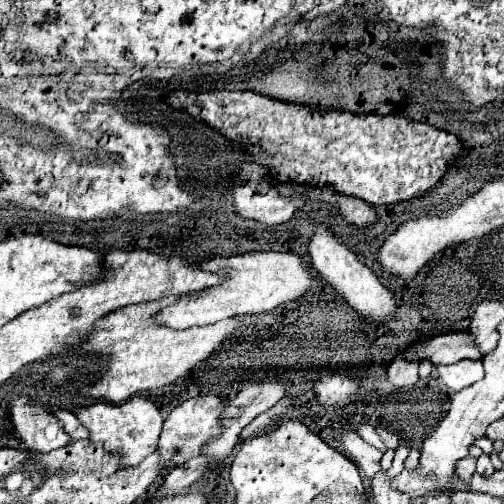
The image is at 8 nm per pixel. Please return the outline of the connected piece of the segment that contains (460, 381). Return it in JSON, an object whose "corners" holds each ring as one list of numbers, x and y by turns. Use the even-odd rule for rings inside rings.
{"corners":[[471,360,471,362,457,362,447,366,437,366,439,378,455,392,471,386,473,382,483,378,483,362]]}

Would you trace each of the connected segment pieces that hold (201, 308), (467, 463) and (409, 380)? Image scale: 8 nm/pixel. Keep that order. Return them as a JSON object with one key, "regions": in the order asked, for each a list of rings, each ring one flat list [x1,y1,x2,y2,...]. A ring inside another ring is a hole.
{"regions":[[[249,252,241,256,217,256,213,260,197,264,207,272,225,276,225,282,199,290,189,296,181,296,175,304,163,308,155,314,157,326,167,326,173,330,185,330,191,326,207,326,219,320,237,316,237,314,259,314,287,302,297,300,315,284,315,278,309,274,309,268,301,262,299,256,287,252]],[[471,448,471,454,457,464,457,476,459,476,461,480,467,480,467,478,471,478,471,474,475,474,475,462,477,462,477,456,479,456,477,452,481,454,481,450]],[[399,358,393,364,389,364,389,368,387,368,387,380,391,382,391,386,395,390,413,388,417,384,417,380,419,380,417,368,419,368,417,362,405,362,405,360]]]}

